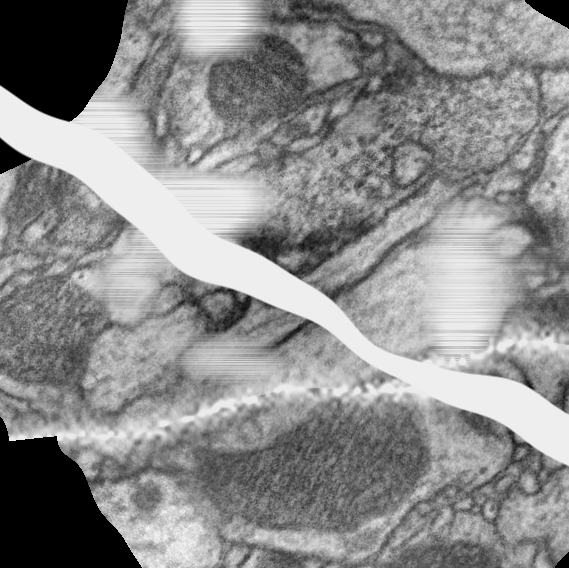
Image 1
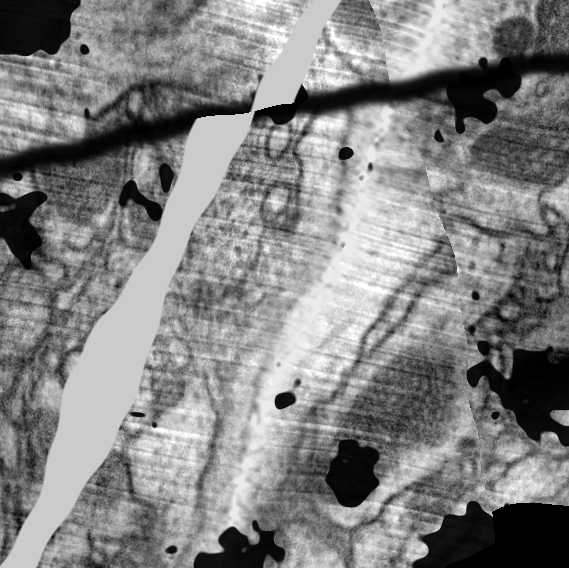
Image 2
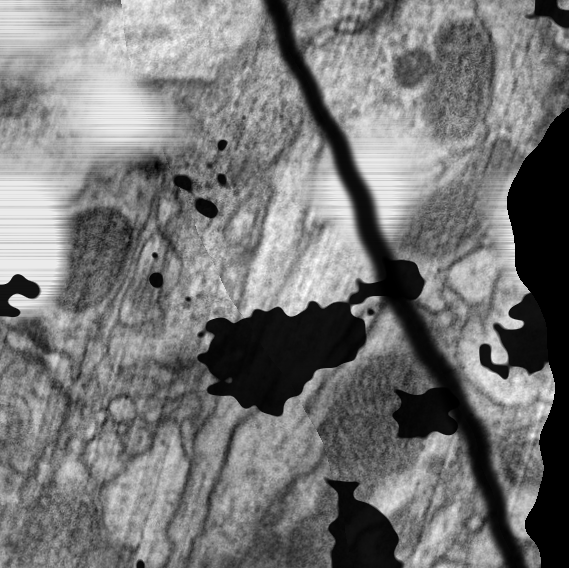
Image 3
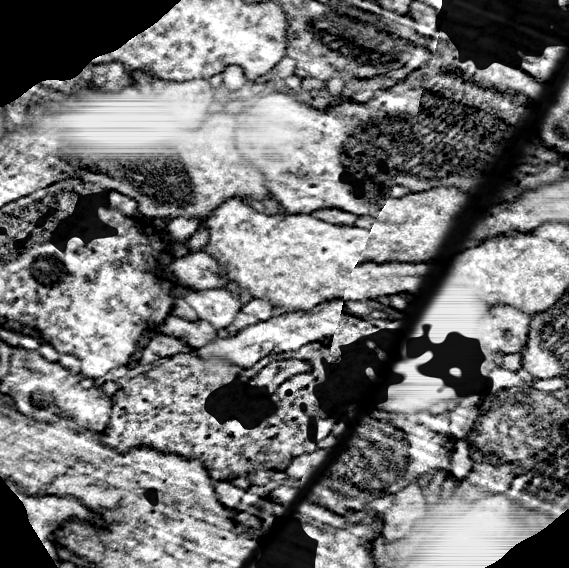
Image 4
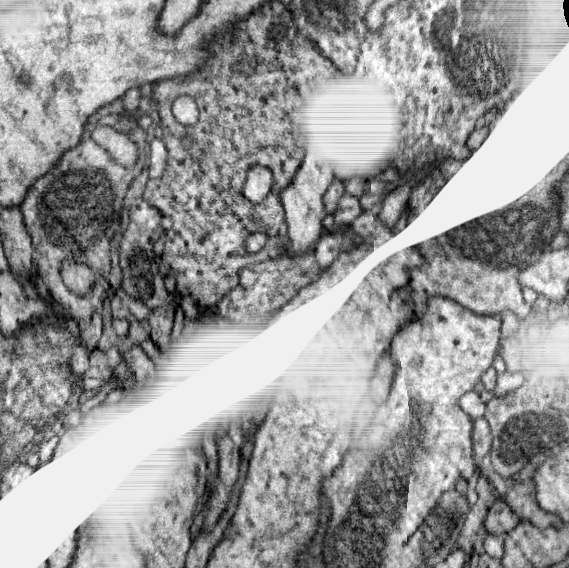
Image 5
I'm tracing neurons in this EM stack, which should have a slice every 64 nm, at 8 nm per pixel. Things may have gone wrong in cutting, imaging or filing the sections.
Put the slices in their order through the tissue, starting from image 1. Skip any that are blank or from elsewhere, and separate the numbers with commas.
1, 4, 3, 2, 5

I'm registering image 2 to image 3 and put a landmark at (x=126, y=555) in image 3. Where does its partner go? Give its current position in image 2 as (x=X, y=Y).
(x=159, y=508)

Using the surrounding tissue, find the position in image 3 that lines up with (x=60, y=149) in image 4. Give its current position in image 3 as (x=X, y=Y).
(x=508, y=145)

